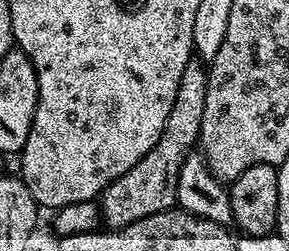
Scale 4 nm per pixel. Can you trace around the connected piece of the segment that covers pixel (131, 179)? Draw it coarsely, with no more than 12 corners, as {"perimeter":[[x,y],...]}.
{"perimeter":[[190,58],[151,152],[99,198],[106,227],[177,206],[209,72]]}

